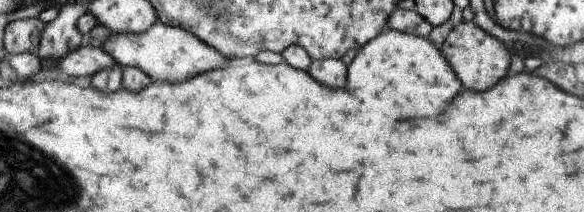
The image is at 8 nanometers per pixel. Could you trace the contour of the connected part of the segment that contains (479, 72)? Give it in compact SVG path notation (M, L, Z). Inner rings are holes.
M461 20L457 24L450 24L450 26L450 32L438 46L438 49L464 88L474 90L474 92L482 92L482 90L488 90L490 86L494 86L494 82L506 77L505 74L510 63L510 52L503 43L484 33L472 21L464 22Z

